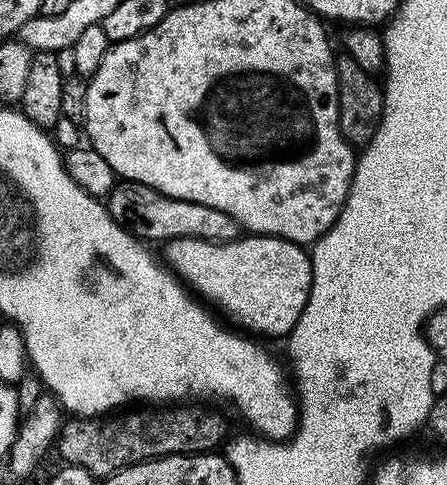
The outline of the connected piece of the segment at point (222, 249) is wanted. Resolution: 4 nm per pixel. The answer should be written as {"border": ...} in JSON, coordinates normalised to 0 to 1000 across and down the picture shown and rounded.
{"border":[[[537,487],[523,499],[398,491],[371,501],[369,515],[374,515],[371,546],[389,557],[456,625],[470,627],[483,641],[501,639],[519,656],[515,662],[528,674],[541,676],[564,691],[600,689],[606,697],[626,695],[624,699],[631,699],[651,687],[651,678],[664,668],[664,660],[691,619],[696,534],[689,518],[680,509],[667,507],[662,499],[642,499],[633,491],[604,487]]]}

